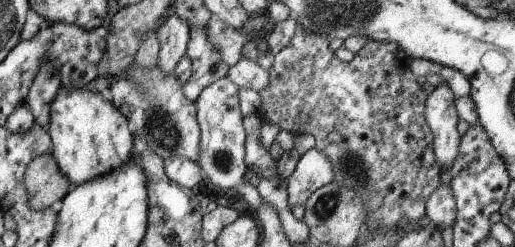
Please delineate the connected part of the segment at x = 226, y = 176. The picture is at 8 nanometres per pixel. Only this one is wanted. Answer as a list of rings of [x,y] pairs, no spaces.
[[[224,76],[207,85],[200,95],[197,95],[194,102],[196,121],[199,125],[199,156],[196,163],[213,185],[223,190],[233,189],[248,203],[250,210],[255,212],[263,206],[264,201],[255,187],[244,183],[241,179],[248,167],[244,165],[245,133],[237,93],[237,85]]]

